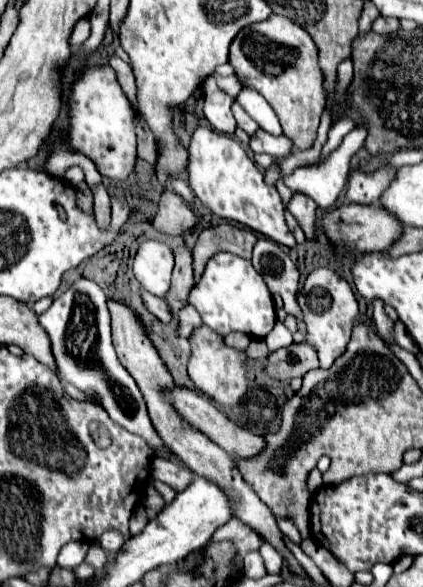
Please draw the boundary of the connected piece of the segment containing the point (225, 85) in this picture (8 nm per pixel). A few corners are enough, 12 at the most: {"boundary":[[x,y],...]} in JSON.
{"boundary":[[235,75],[217,77],[217,85],[235,97],[241,91]]}

